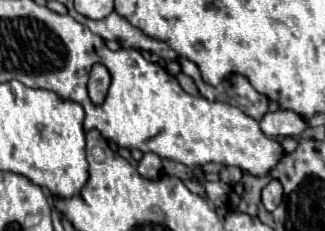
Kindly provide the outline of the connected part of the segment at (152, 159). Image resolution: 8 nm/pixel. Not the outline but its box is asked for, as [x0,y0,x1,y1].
[137,153,161,179]

